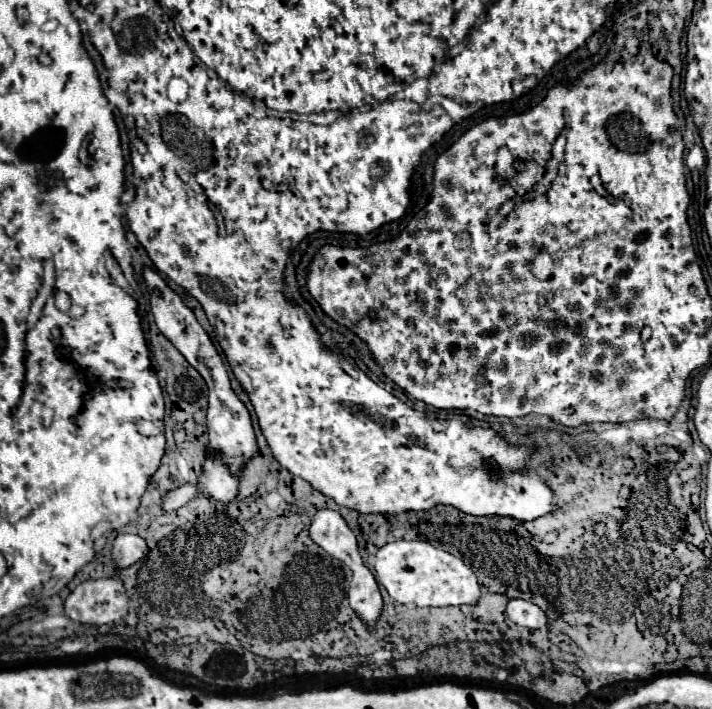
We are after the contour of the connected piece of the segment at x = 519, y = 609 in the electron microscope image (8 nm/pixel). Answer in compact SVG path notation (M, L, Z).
M519 597L509 599L505 613L513 623L527 627L527 629L547 629L549 627L545 613L535 603L529 603Z

